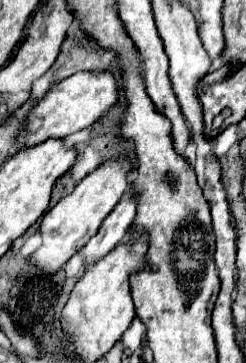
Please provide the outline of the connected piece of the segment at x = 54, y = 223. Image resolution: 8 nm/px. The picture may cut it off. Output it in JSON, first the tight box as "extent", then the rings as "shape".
{"extent":[29,158,131,276],"shape":[[[121,158],[121,160],[111,160],[105,162],[103,166],[99,166],[97,170],[93,170],[91,174],[87,174],[77,186],[75,190],[61,198],[41,220],[39,232],[43,236],[41,246],[29,256],[29,264],[39,268],[43,272],[43,276],[51,276],[55,272],[59,272],[65,262],[87,244],[89,238],[93,238],[99,230],[99,226],[103,224],[103,220],[107,218],[107,214],[111,212],[111,208],[115,208],[115,204],[121,200],[121,196],[125,194],[125,190],[129,188],[127,182],[127,174],[131,172],[131,162]]]}

